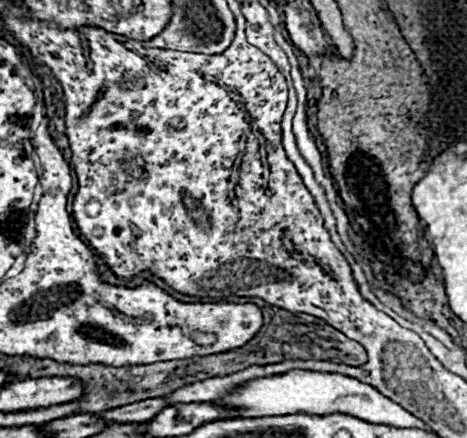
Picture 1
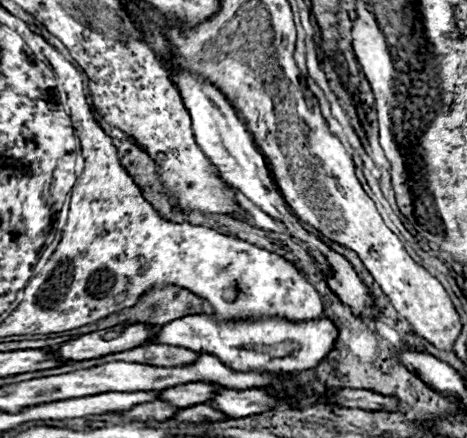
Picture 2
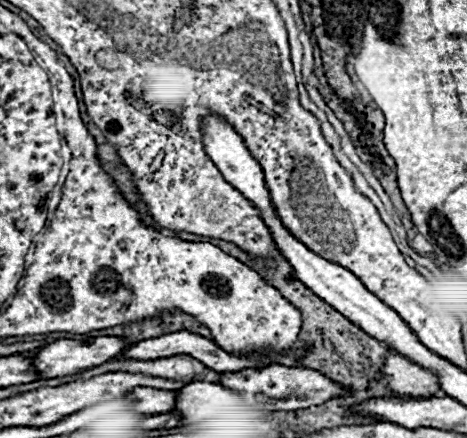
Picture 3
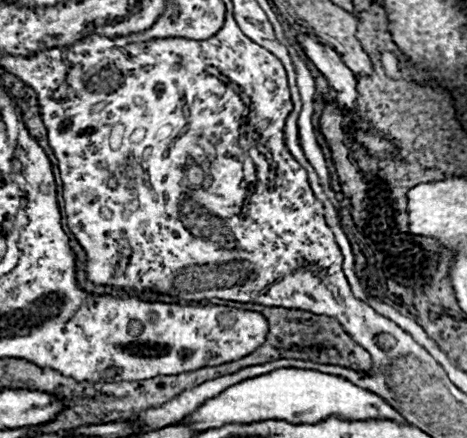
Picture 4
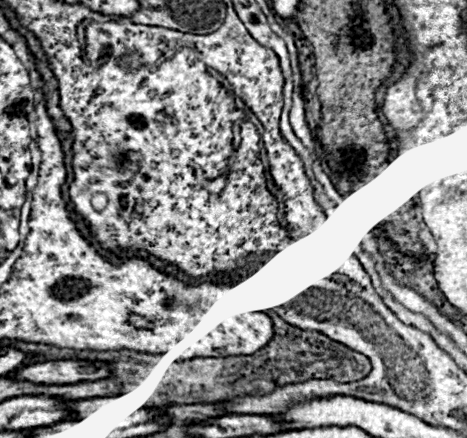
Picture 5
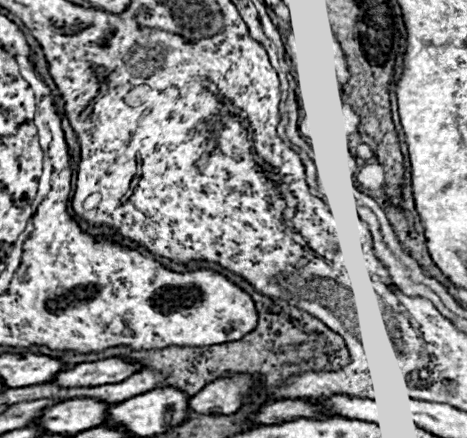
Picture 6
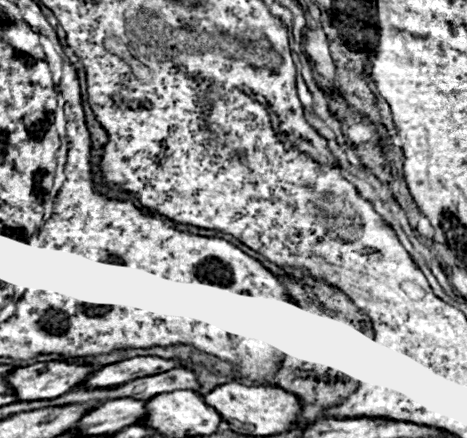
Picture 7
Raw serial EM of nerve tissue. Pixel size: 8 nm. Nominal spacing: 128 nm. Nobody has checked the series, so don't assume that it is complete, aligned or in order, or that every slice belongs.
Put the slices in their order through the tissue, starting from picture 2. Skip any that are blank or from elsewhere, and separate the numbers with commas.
2, 3, 7, 6, 5, 1, 4

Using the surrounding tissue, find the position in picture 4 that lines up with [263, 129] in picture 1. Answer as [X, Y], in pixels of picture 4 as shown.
[266, 126]

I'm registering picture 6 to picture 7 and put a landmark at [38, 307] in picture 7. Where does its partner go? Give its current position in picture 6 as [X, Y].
[33, 288]

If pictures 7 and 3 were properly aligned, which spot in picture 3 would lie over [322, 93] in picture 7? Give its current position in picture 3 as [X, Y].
[319, 102]

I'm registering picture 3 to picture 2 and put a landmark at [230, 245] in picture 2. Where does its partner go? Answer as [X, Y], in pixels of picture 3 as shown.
[229, 259]

